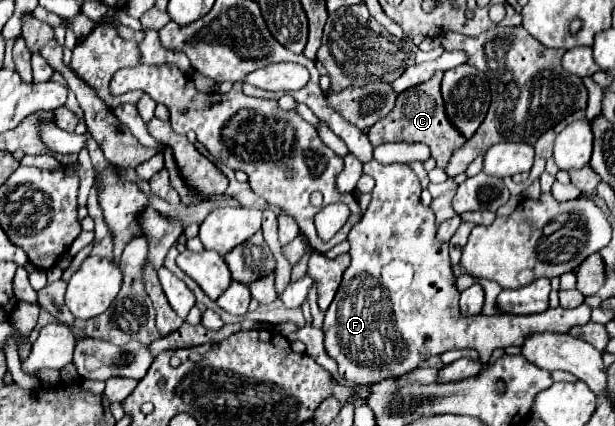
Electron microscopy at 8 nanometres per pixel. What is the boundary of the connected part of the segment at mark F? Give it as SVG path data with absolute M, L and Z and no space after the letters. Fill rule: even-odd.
M369 160L367 164L363 164L363 174L369 174L375 178L375 188L373 188L373 200L369 204L369 210L365 212L365 216L351 228L349 232L349 244L351 244L351 266L345 270L343 274L343 280L341 280L341 286L339 286L339 292L335 294L335 300L331 302L327 314L325 314L325 322L323 322L323 330L325 330L325 348L327 348L327 354L339 364L339 374L355 384L373 384L373 382L379 382L379 380L385 380L385 378L399 378L411 370L415 370L423 360L431 358L431 356L437 356L437 354L443 354L447 350L453 350L453 348L475 348L479 352L479 360L483 364L487 364L491 352L495 348L507 348L507 346L521 346L525 342L525 338L533 332L569 332L573 326L583 326L589 322L589 316L591 316L591 308L583 302L581 306L577 308L571 308L571 310L565 310L565 308L549 308L541 314L529 314L529 316L515 316L515 314L501 314L501 316L473 316L473 318L465 318L461 316L459 312L459 290L453 286L455 282L455 276L453 276L453 270L451 270L451 260L449 260L449 244L447 242L439 242L435 238L437 234L437 226L435 226L435 214L429 206L423 206L421 200L419 200L419 194L421 194L421 184L415 176L415 172L407 166L407 164L389 164L389 166L383 166L379 164L377 160Z

